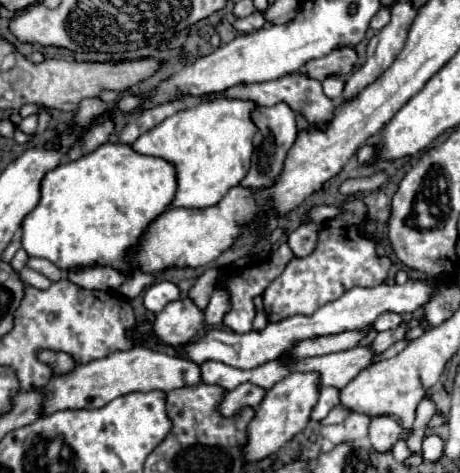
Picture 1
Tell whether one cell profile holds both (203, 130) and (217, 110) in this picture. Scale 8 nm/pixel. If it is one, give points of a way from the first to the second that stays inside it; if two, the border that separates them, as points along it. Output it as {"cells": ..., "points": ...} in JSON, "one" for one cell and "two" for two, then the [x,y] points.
{"cells":"one","points":[[211,119]]}

